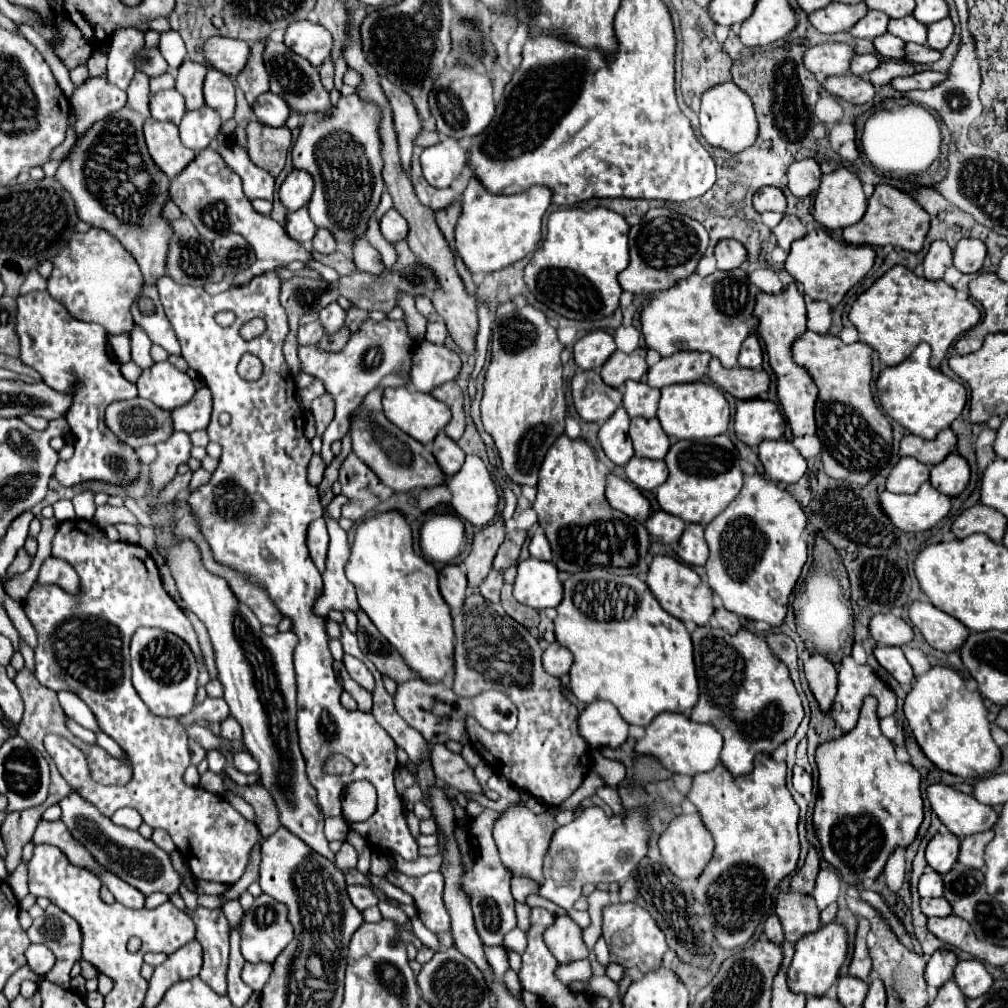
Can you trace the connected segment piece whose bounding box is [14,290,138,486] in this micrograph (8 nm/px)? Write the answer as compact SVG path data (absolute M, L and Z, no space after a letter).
M34 290L34 292L28 292L28 294L22 294L18 296L18 314L16 314L16 336L20 340L20 360L38 370L42 380L50 386L50 388L56 388L56 390L70 390L70 386L74 382L80 380L82 388L80 388L80 394L76 392L76 396L80 396L80 400L74 400L72 406L70 406L70 414L66 414L66 420L70 424L70 430L72 434L76 436L76 442L74 442L74 456L66 462L58 462L56 466L56 472L54 476L58 478L58 482L62 486L74 486L78 482L84 482L84 480L106 480L106 482L112 482L112 484L130 484L136 474L138 474L138 458L134 454L134 450L126 444L122 444L106 426L104 426L104 410L108 404L112 404L114 400L128 400L128 398L134 398L136 396L136 384L128 382L122 372L120 372L120 364L116 360L112 360L108 356L108 332L100 326L100 324L92 324L92 322L82 322L82 320L76 320L70 316L70 312L60 304L56 302L46 290Z

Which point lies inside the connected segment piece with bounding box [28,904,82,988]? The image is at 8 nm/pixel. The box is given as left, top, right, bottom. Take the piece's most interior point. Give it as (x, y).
(56, 929)

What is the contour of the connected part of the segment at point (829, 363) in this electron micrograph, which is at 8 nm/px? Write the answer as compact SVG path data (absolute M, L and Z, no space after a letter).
M806 330L792 346L794 360L804 366L818 386L816 436L822 442L824 472L834 480L866 486L890 460L892 426L872 394L872 348L864 342L842 344L830 334Z

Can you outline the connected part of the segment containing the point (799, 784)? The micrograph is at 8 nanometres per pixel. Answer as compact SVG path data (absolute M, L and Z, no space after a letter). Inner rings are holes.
M794 766L794 776L792 776L792 784L796 788L796 792L810 794L812 792L812 776L808 772L804 772L800 766Z

